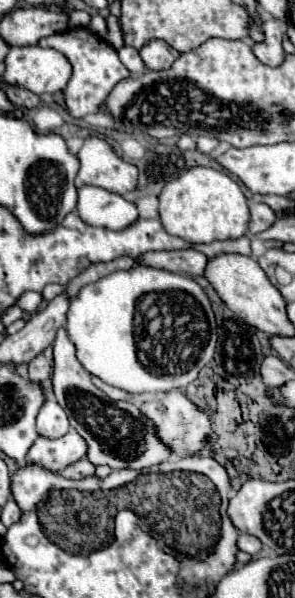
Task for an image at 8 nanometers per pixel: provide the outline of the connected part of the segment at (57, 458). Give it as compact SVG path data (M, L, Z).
M71 429L65 437L59 439L47 439L39 437L33 447L27 453L29 463L43 465L49 471L63 471L67 465L73 465L75 461L81 461L87 457L87 441Z

